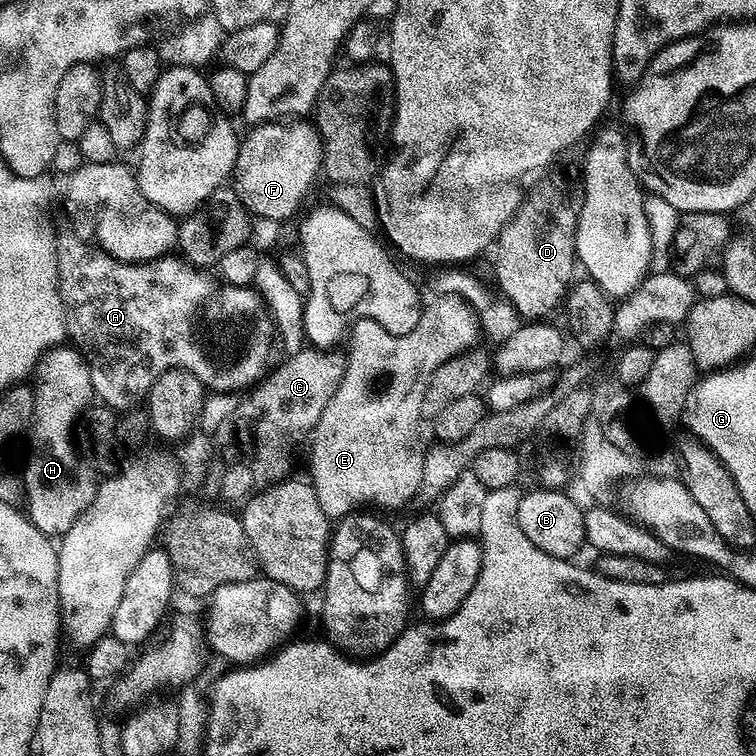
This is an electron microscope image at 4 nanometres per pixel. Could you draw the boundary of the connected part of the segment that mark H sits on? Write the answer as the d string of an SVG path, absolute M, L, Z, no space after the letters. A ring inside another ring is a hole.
M57 346L41 353L34 367L34 380L35 376L36 384L31 385L34 396L30 425L32 449L28 452L28 465L22 469L28 495L26 515L38 530L50 538L59 538L74 526L96 493L97 477L92 477L72 441L72 431L89 411L94 393L88 363L72 346Z

